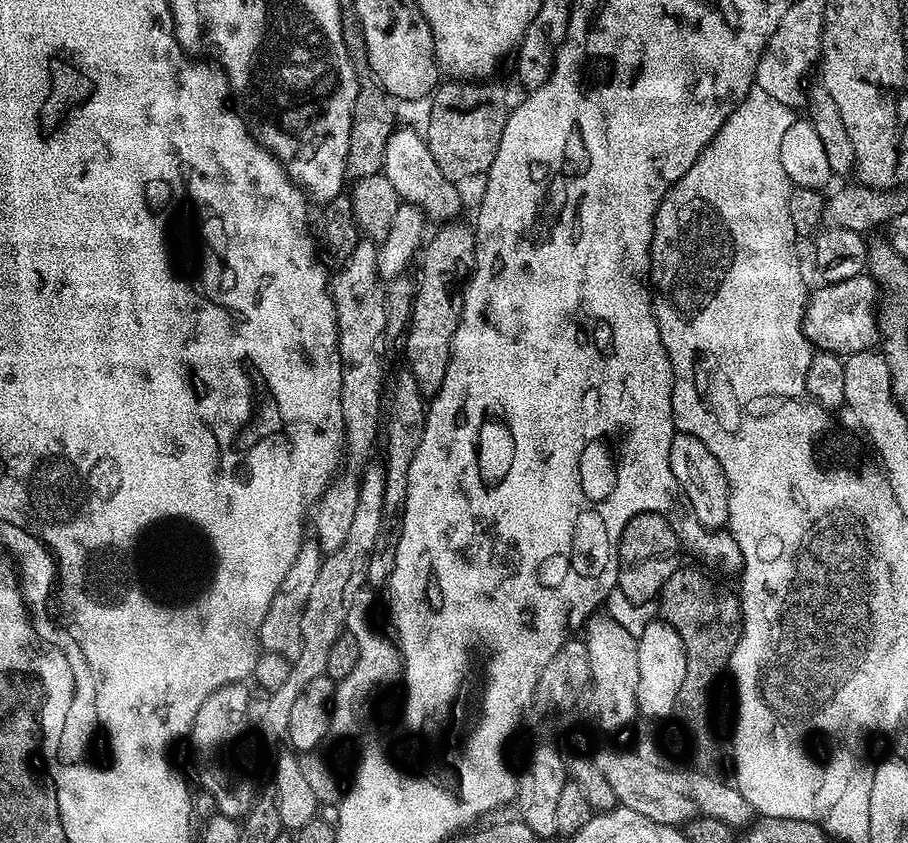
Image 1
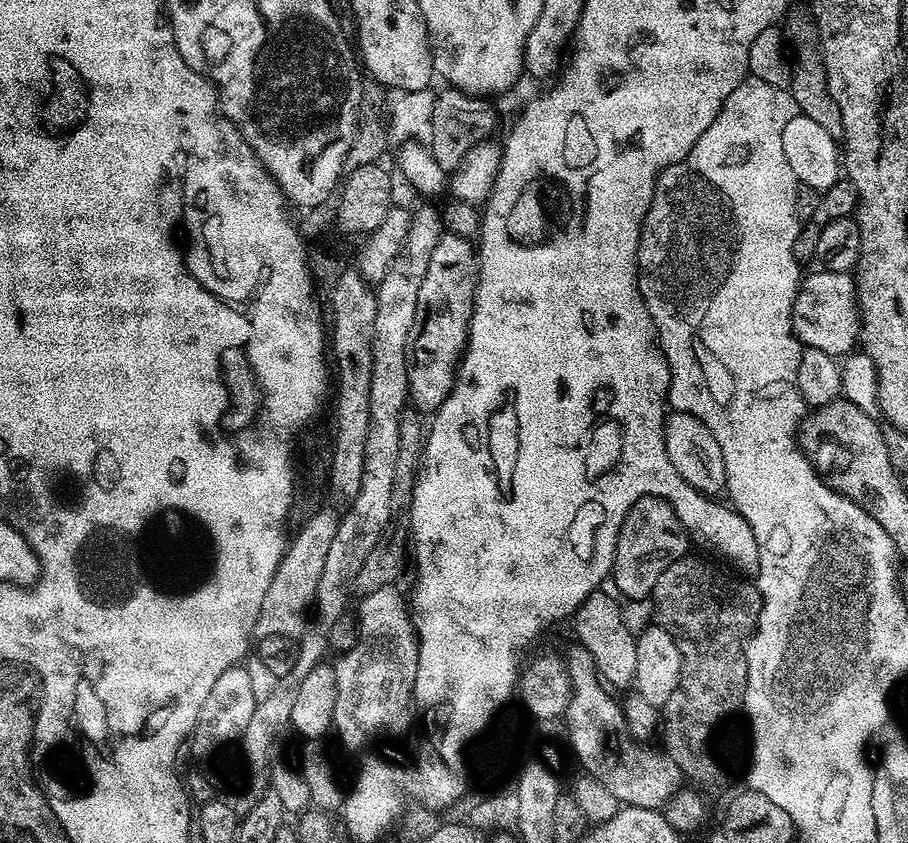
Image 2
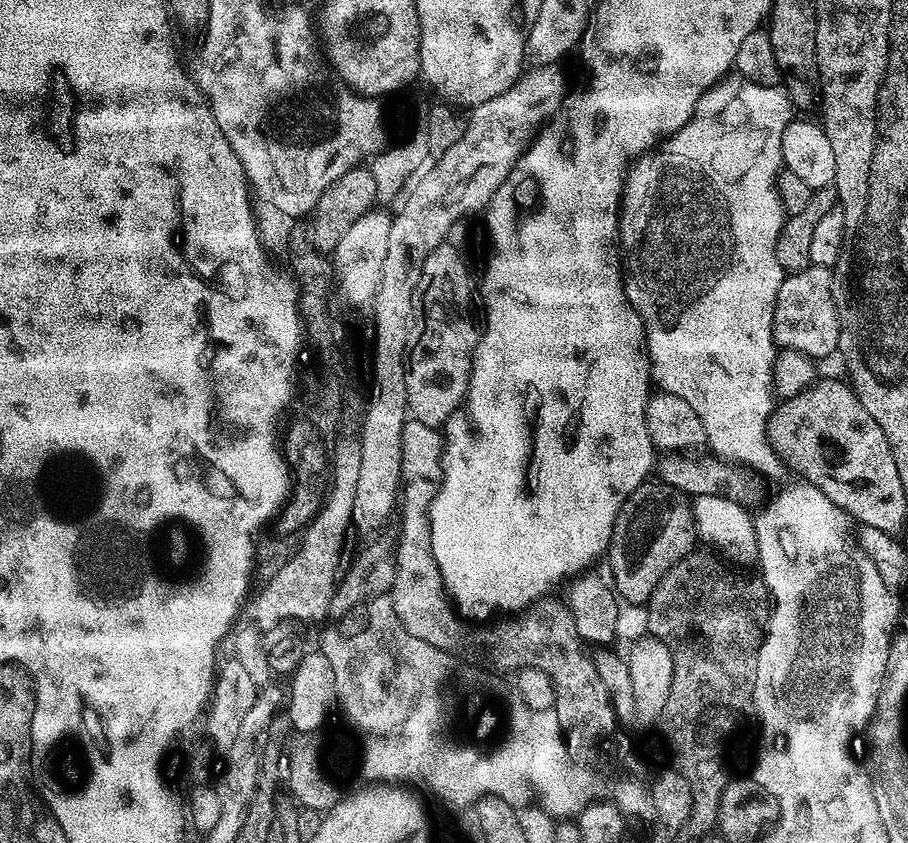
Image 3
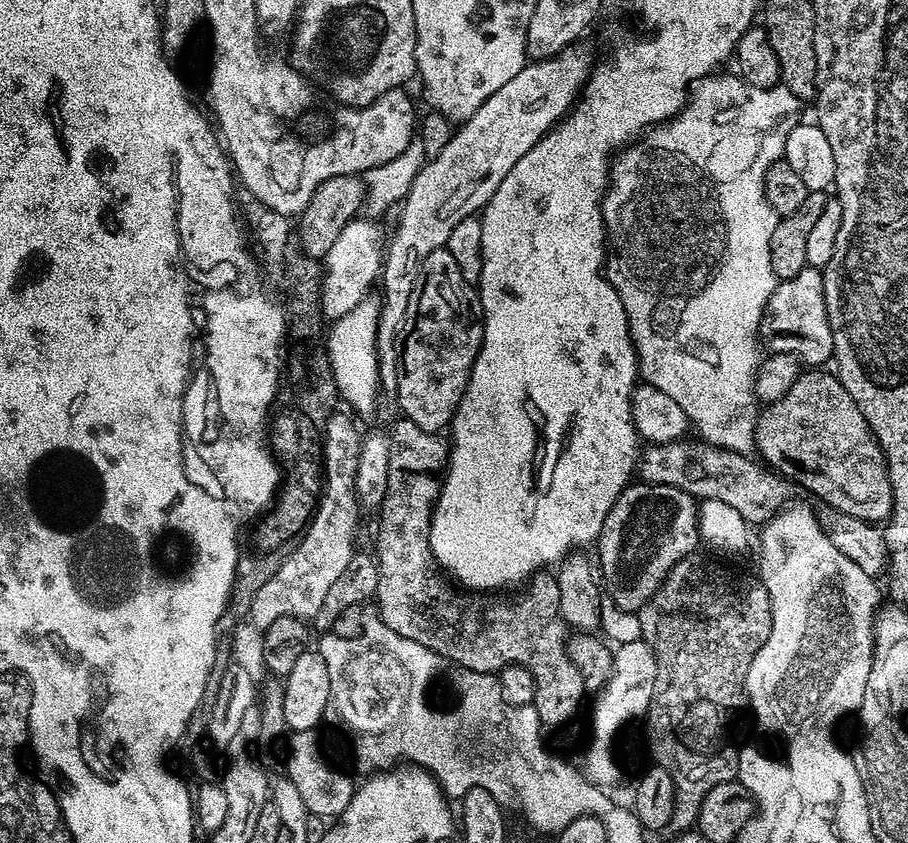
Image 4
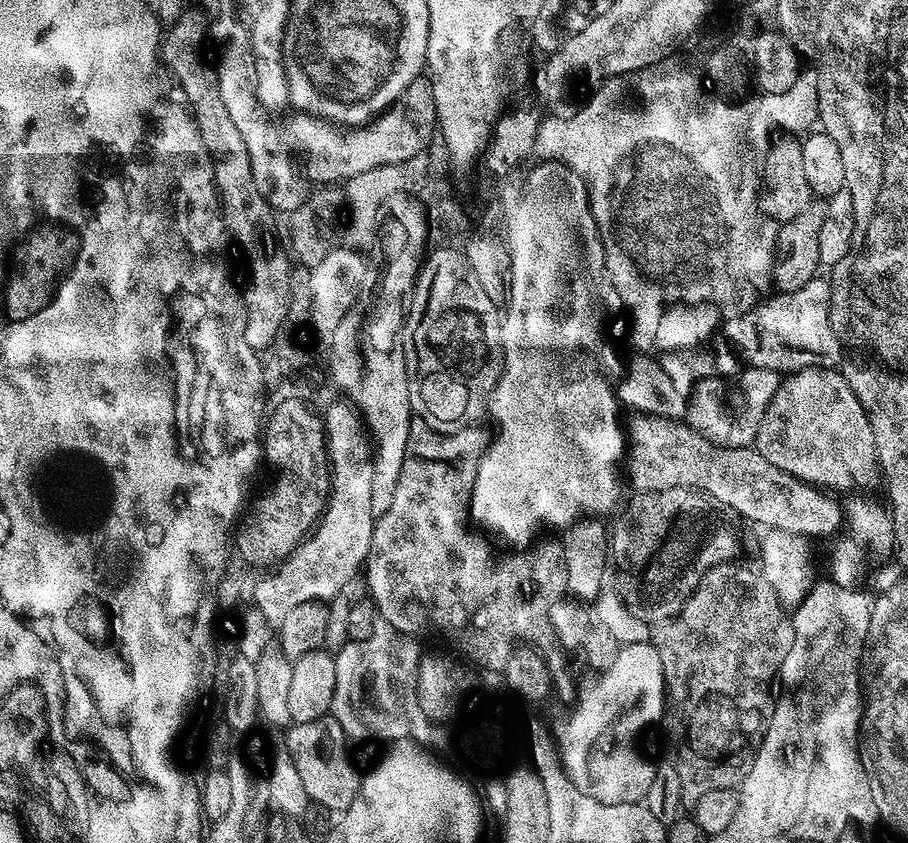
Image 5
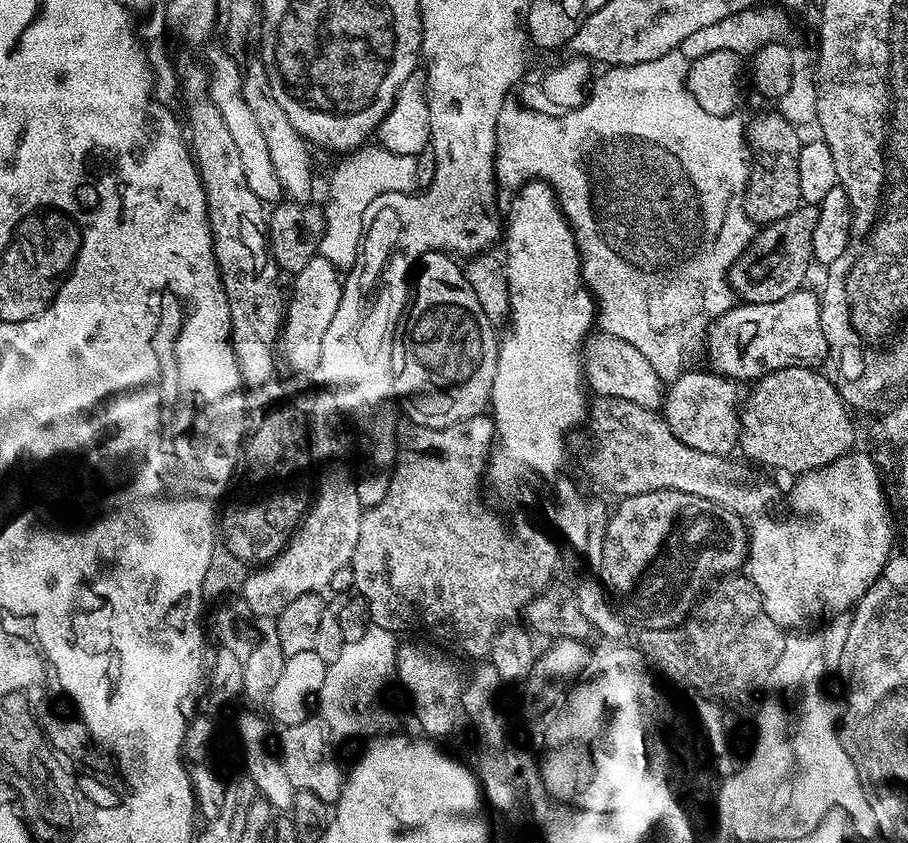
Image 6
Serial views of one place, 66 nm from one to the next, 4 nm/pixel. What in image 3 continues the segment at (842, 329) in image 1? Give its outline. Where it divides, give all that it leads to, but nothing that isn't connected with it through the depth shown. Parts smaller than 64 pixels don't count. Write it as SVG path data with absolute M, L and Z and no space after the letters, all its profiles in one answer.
M817 264L785 275L776 299L774 335L781 349L793 348L807 356L821 358L835 353L840 347L840 310L838 296L832 289L832 268Z

